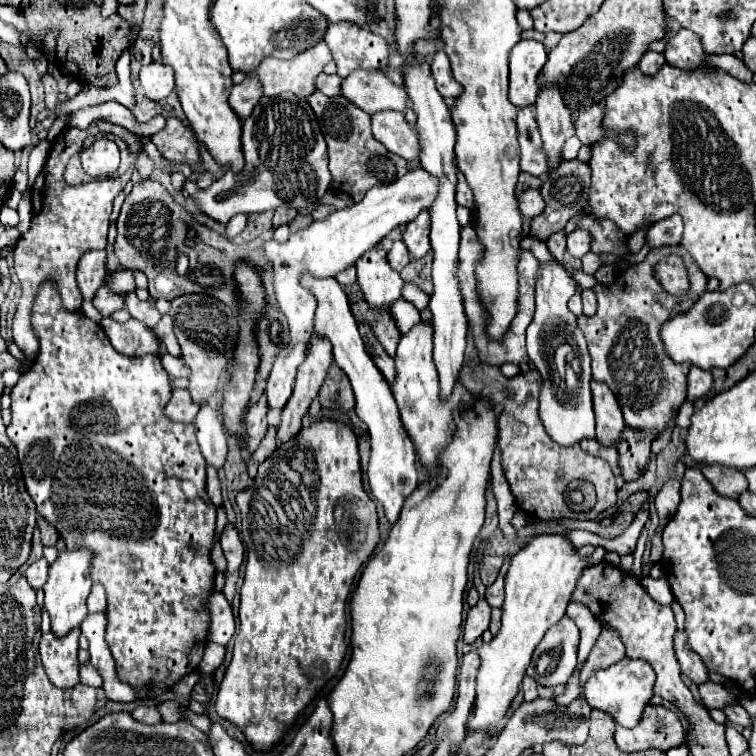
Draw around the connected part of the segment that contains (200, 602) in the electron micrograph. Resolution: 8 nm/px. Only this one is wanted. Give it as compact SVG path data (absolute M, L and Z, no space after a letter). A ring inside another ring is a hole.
M45 280L37 292L37 300L33 300L31 308L31 326L35 336L39 338L39 354L31 362L31 368L21 374L19 382L11 388L11 424L7 426L7 436L17 448L17 456L23 468L23 478L25 486L37 504L37 512L51 524L57 524L55 528L59 534L65 538L67 548L77 548L77 546L87 546L95 552L93 566L91 566L91 578L95 584L103 584L107 592L107 634L105 640L111 648L111 654L117 664L117 674L121 682L127 682L135 688L143 688L147 684L155 686L157 690L165 690L185 674L197 670L197 664L201 662L205 644L207 644L207 608L205 608L205 598L211 592L213 586L213 576L215 568L209 558L211 542L213 542L213 532L215 532L215 506L199 494L195 498L189 498L189 482L203 482L199 486L205 490L205 460L201 456L197 438L195 438L195 428L193 424L175 424L169 422L163 416L163 408L169 402L171 396L171 384L169 376L161 366L159 356L145 354L145 356L123 356L113 350L109 344L103 328L83 316L81 312L69 312L61 304L61 294L57 292L57 284L53 280Z

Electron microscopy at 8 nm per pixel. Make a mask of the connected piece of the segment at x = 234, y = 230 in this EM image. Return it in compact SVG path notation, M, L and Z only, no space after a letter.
M237 214L231 218L231 222L227 224L227 238L235 238L239 232L243 232L247 226L247 216L245 214Z

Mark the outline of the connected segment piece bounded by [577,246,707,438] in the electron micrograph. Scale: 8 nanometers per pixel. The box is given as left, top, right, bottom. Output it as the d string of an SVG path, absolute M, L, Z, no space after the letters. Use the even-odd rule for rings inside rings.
M665 246L651 250L643 262L621 270L613 284L605 286L597 282L593 286L599 302L597 312L591 318L579 316L577 324L587 340L593 380L601 380L611 388L629 428L637 428L639 432L653 432L653 436L659 438L665 432L669 420L677 414L679 406L685 402L687 374L691 366L675 364L667 358L659 340L659 326L681 308L687 310L691 304L695 304L697 298L701 298L705 292L705 284L707 278L689 258L685 248ZM671 254L681 256L685 270L689 272L689 292L685 296L663 292L663 288L659 288L659 280L653 276L655 264L659 264L663 256Z

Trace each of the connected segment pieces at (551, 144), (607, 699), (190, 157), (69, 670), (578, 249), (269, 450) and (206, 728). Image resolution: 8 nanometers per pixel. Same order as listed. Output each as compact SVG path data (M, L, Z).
M547 86L535 102L537 126L543 138L543 150L549 162L549 172L563 162L563 144L575 134L573 118L563 104L563 98L555 86Z
M623 658L621 662L593 674L593 678L585 684L585 700L597 710L611 712L621 726L633 728L639 722L645 704L653 696L653 682L655 682L655 672L645 660Z
M167 118L165 128L153 134L151 140L167 160L179 160L185 164L197 162L197 140L177 118Z
M73 628L73 632L63 638L53 636L53 632L43 634L39 654L47 672L47 678L57 688L71 688L79 684L79 636L81 628Z
M577 228L575 232L567 234L567 252L569 252L573 258L581 258L581 256L585 256L589 250L591 250L589 230Z
M269 426L269 430L267 430L265 438L261 440L259 448L253 452L253 456L251 456L249 462L247 462L249 476L255 476L255 474L257 474L257 466L259 466L259 464L269 456L269 454L273 454L275 448L277 448L277 428Z
M182 708L184 720L191 723L197 729L201 730L204 734L208 735L210 732L211 720L207 715L197 715L190 711L188 708Z

